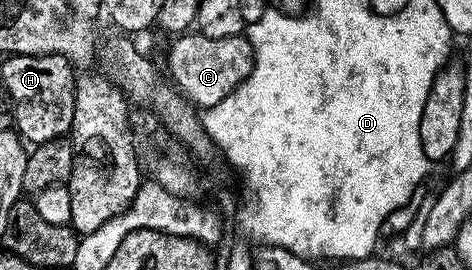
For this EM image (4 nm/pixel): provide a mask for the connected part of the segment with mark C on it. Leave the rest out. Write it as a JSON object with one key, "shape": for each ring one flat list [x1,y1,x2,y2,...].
{"shape":[[183,33,173,40,166,63,170,66,169,78,175,87,199,109,205,109,224,101,228,93,235,91,250,76,254,64,254,50,245,34,232,37,204,37,197,33]]}

